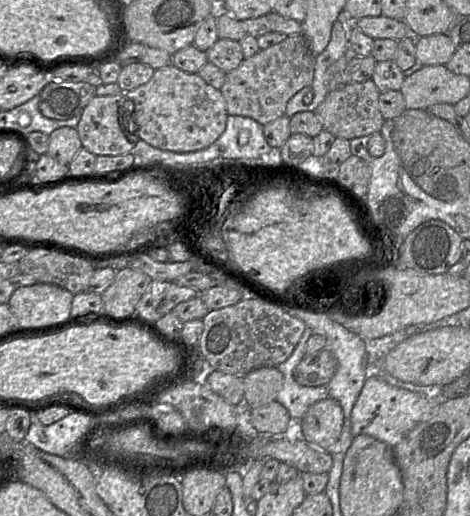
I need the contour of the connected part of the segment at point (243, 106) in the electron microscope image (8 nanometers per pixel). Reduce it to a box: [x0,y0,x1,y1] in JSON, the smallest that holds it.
[220,34,315,126]

